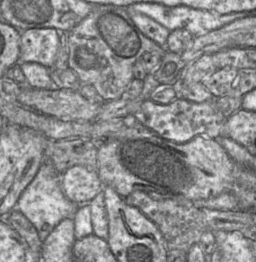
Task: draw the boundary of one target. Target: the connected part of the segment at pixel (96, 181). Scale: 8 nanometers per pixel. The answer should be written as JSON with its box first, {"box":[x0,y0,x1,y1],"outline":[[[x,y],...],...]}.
{"box":[60,165,103,205],"outline":[[[75,165],[60,174],[60,185],[65,197],[79,205],[89,204],[103,191],[98,172],[81,165]]]}

